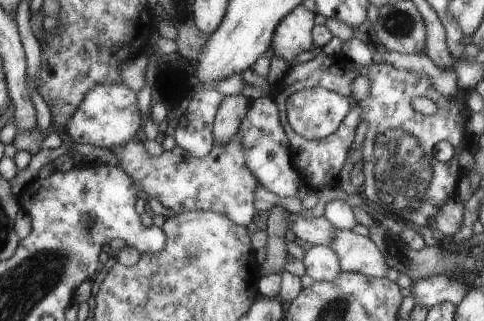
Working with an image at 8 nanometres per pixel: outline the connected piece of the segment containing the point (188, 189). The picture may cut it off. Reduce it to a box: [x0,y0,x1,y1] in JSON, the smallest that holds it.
[108,132,259,227]

